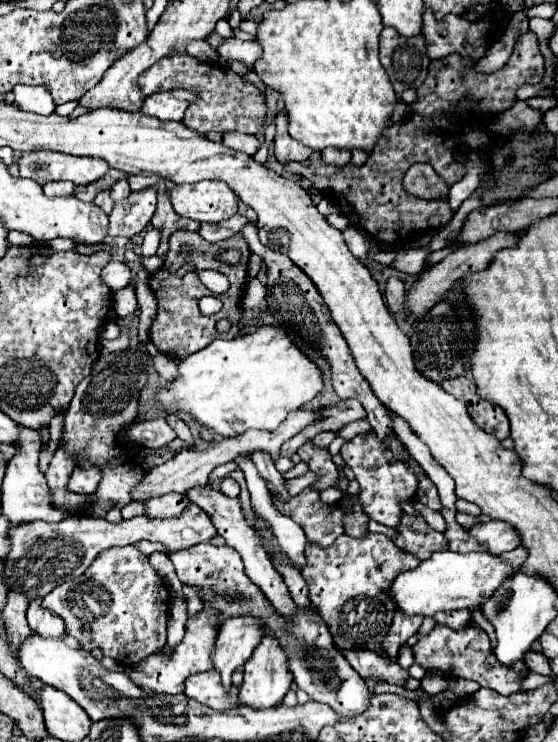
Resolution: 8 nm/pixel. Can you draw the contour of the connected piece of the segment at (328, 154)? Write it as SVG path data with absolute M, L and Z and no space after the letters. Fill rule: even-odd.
M328 148L328 150L322 150L322 160L326 164L334 164L334 166L344 166L350 162L350 152L348 150L338 150L338 148Z

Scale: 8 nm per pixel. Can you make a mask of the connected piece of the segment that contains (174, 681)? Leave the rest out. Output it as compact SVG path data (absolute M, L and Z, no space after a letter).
M204 606L196 616L188 618L186 634L184 634L180 644L176 644L170 652L160 650L158 654L150 654L138 666L130 668L128 676L148 696L154 696L154 694L182 694L184 692L184 682L188 680L188 676L212 670L212 652L214 652L216 636L218 636L218 614L212 608Z

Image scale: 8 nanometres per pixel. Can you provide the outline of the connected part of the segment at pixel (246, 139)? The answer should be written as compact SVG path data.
M224 134L224 144L230 146L232 150L246 152L248 156L254 156L258 150L256 136L246 136L246 134Z

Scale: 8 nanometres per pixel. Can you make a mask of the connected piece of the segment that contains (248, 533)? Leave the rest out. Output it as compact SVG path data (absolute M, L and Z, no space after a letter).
M196 486L196 488L188 490L186 494L188 494L188 498L190 498L200 510L204 510L204 512L212 518L212 522L214 522L214 526L216 526L216 532L226 540L226 544L232 546L232 548L242 556L244 570L246 570L248 578L264 592L264 596L266 596L266 598L270 600L270 604L274 606L276 614L280 614L282 618L292 618L292 616L296 616L298 606L296 606L294 600L290 598L288 588L286 588L286 584L282 582L282 576L280 576L280 574L276 572L276 568L272 566L272 560L270 560L268 552L266 552L264 546L258 542L256 530L246 522L238 498L228 498L228 496L222 494L218 488L212 488L212 486Z

